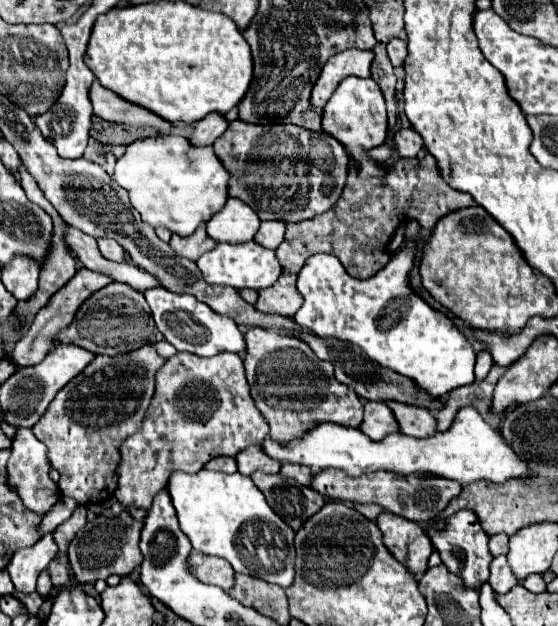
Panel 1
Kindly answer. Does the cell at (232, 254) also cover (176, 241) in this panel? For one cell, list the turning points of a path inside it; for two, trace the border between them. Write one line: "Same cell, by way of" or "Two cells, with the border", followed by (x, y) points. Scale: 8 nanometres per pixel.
Two cells, with the border (196, 262), (204, 253), (207, 253), (208, 251), (212, 251), (212, 249), (215, 249), (217, 243)

